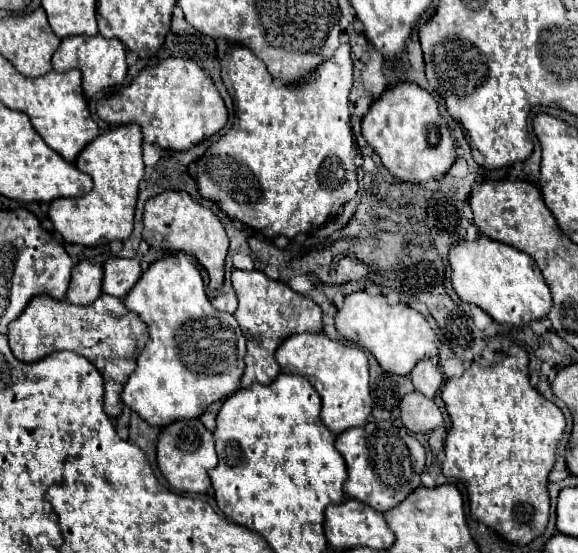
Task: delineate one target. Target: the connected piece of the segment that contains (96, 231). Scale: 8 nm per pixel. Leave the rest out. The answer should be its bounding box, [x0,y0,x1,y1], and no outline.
[48,124,144,246]

